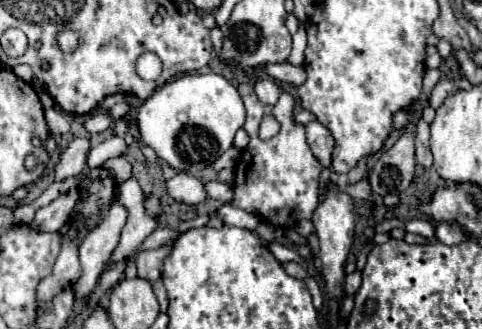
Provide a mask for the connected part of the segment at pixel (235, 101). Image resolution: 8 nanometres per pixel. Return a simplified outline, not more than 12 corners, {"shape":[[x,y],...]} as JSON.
{"shape":[[192,72],[138,108],[142,140],[198,176],[246,110],[224,76]]}

